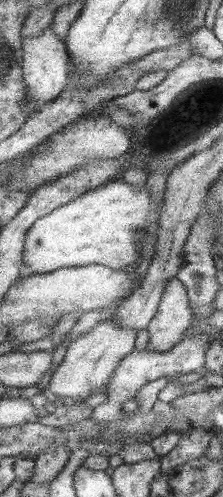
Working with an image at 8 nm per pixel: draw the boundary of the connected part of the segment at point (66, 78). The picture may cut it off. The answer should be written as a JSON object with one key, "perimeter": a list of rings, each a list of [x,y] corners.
{"perimeter":[[[52,24],[45,33],[39,37],[29,37],[24,41],[25,47],[25,82],[29,83],[29,105],[36,111],[43,109],[49,102],[61,97],[65,88],[71,83],[73,68],[72,57],[69,53],[67,42],[57,33],[55,25]]]}

